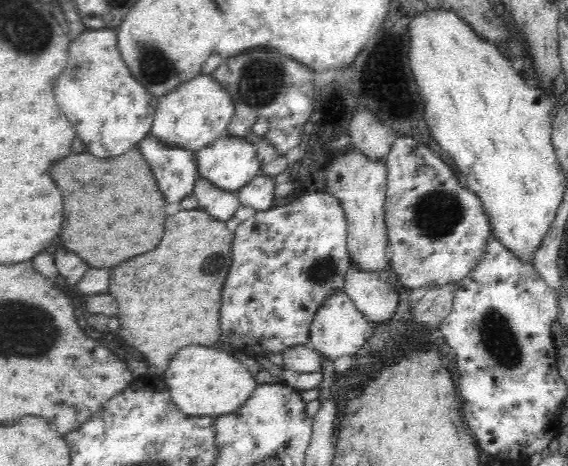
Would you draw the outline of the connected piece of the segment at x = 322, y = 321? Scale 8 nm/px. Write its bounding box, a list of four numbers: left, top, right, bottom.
[310,291,369,361]

